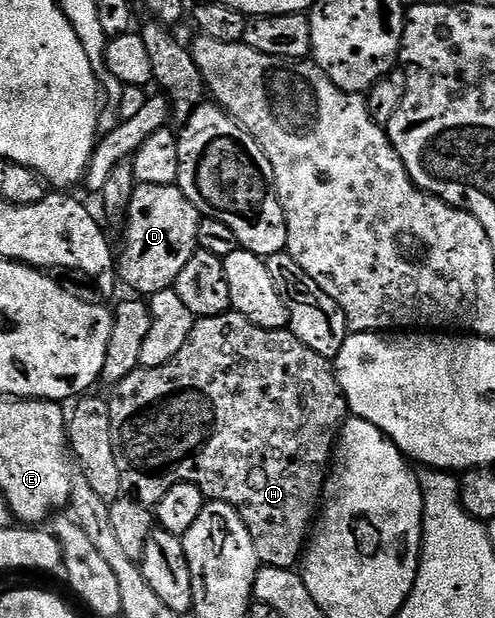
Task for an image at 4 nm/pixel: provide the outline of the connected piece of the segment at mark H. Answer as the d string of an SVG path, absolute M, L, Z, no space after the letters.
M227 312L220 316L197 319L191 328L187 342L180 348L180 352L172 357L172 360L168 360L162 367L133 370L113 387L111 394L114 395L109 395L108 401L112 412L112 437L116 464L120 464L122 489L129 497L153 508L158 505L164 492L168 492L168 488L185 482L196 484L207 500L226 502L237 510L240 520L244 520L252 536L252 544L256 548L256 556L262 566L294 568L299 565L304 554L304 547L308 542L308 535L312 530L312 523L320 510L322 487L326 484L338 434L342 431L342 426L348 417L346 397L338 383L338 376L334 373L331 359L312 352L312 348L308 348L308 344L298 339L289 328L265 330L249 322L240 313Z

